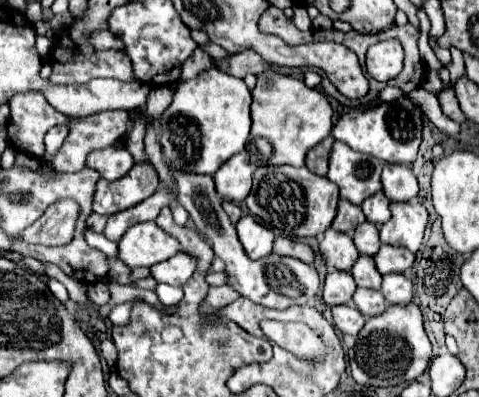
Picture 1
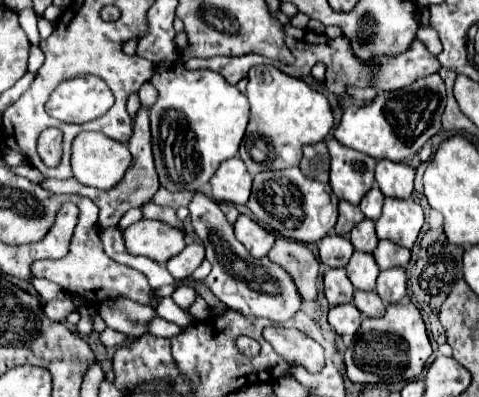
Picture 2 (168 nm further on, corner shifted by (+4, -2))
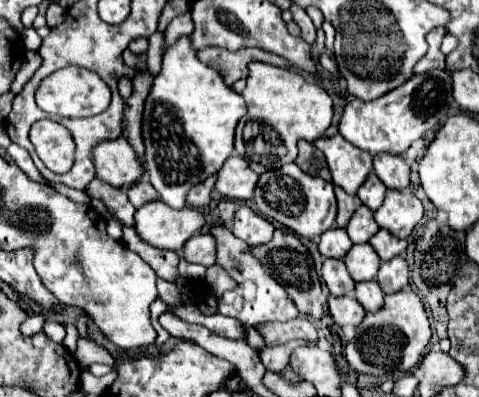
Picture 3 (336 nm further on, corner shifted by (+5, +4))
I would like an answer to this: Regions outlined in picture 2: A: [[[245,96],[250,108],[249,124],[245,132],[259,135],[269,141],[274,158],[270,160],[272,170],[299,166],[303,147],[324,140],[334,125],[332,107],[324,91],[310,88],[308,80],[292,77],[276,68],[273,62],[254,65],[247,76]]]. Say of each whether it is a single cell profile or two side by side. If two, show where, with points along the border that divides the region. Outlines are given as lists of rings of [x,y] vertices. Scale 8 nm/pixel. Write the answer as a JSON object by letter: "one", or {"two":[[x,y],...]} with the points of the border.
{"A":"one"}

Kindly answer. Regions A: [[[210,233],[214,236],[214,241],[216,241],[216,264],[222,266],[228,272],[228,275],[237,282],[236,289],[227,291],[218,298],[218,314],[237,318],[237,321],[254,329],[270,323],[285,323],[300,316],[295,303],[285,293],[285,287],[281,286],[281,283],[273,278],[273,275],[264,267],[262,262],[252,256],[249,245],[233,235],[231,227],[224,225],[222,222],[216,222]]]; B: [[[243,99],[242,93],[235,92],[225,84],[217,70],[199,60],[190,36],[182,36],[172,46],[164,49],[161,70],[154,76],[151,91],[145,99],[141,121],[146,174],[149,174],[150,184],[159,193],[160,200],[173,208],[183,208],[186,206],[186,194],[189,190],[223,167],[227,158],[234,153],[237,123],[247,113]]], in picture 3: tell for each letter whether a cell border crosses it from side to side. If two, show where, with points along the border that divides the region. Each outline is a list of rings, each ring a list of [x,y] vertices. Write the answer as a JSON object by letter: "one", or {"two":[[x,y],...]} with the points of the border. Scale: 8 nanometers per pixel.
{"A":"one","B":"one"}

